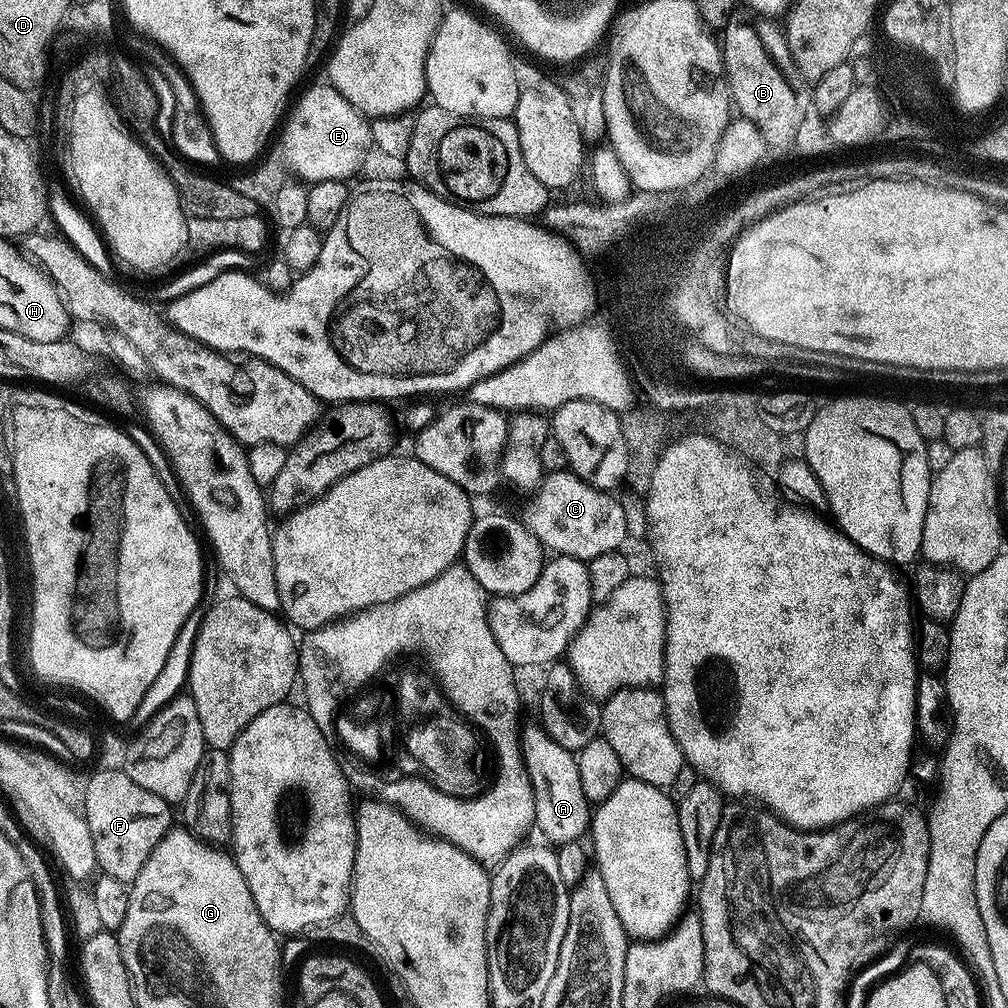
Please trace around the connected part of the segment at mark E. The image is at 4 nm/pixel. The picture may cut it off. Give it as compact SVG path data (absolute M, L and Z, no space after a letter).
M328 82L316 84L313 88L308 88L304 92L304 97L296 104L296 109L287 117L283 125L288 130L288 136L284 138L284 152L288 152L290 167L296 168L296 180L300 182L311 182L317 184L323 180L343 180L347 181L348 176L352 176L361 171L363 158L372 144L372 133L367 119L347 100L344 99L338 90L332 88Z

